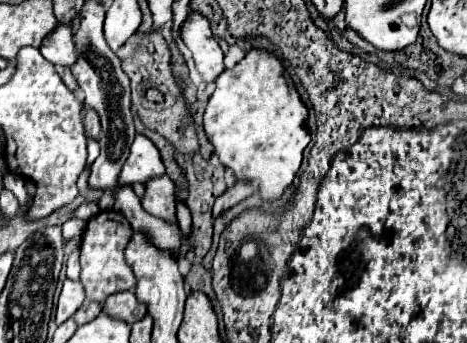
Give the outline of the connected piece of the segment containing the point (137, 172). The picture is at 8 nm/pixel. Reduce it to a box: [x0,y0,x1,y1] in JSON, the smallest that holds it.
[119,135,165,183]

